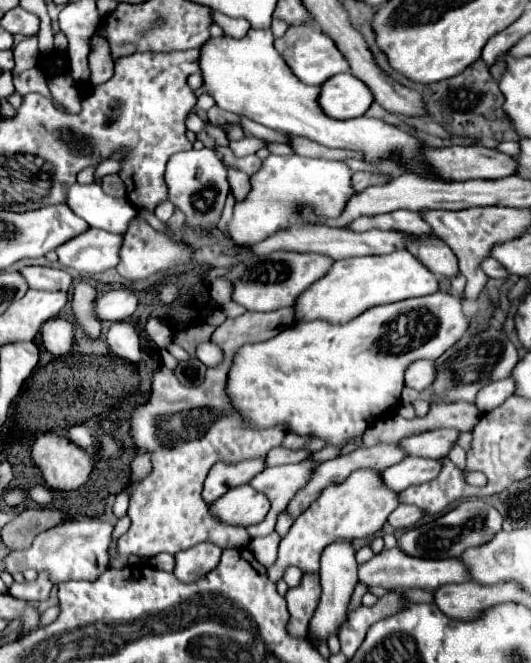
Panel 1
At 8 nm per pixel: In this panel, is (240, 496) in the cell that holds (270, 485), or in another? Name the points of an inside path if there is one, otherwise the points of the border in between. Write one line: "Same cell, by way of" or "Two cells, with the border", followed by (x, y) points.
Two cells, with the border (248, 484), (255, 491), (264, 493), (270, 501), (270, 510), (265, 519), (257, 523), (257, 525), (250, 526), (249, 529)

